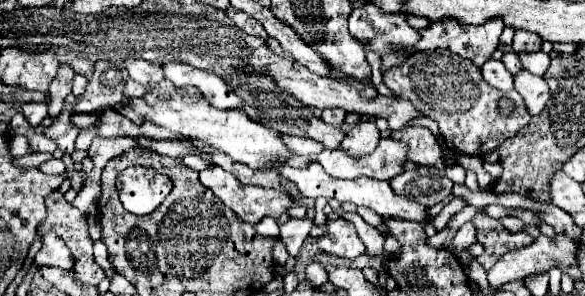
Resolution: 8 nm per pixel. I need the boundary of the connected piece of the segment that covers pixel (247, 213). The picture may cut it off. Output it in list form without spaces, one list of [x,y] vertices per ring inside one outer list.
[[[213,165],[209,169],[203,169],[199,173],[199,179],[201,183],[211,189],[229,209],[233,209],[239,219],[255,225],[259,219],[263,219],[265,215],[273,217],[273,219],[279,219],[289,207],[291,207],[291,197],[285,193],[285,191],[279,191],[279,189],[271,189],[271,187],[257,187],[257,185],[243,185],[235,175],[223,171],[219,165]]]

